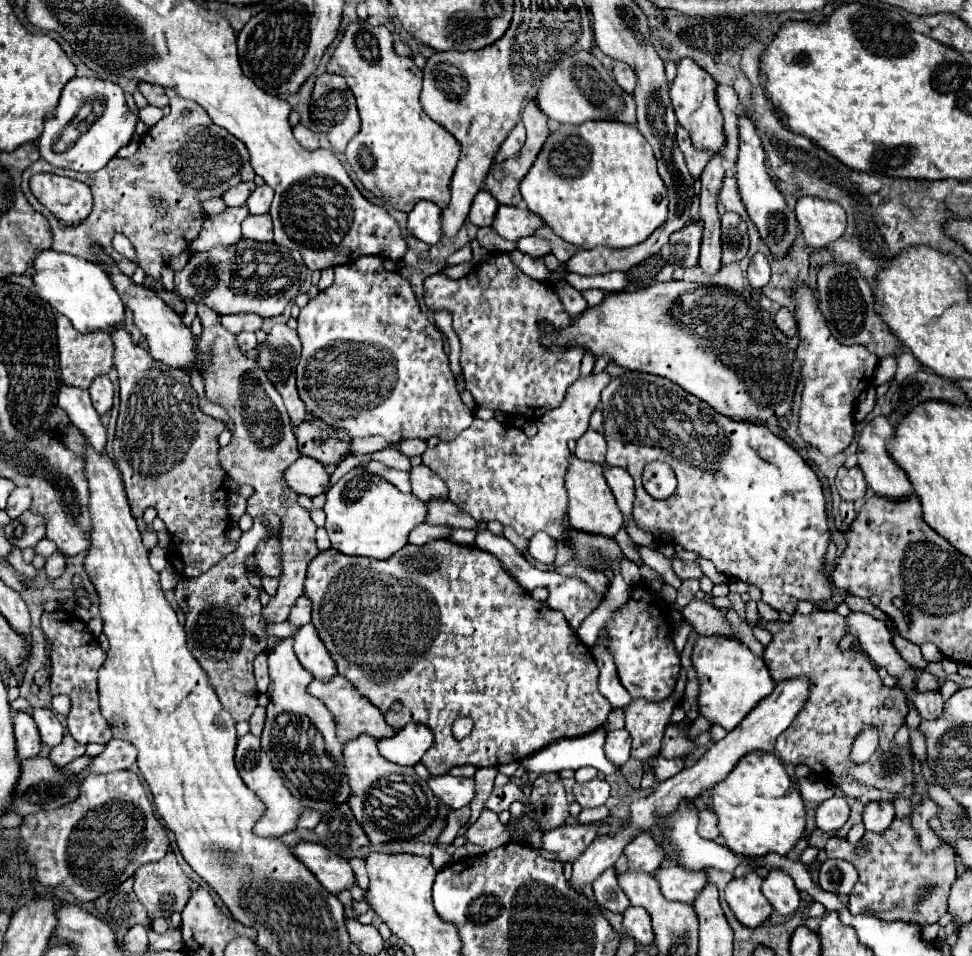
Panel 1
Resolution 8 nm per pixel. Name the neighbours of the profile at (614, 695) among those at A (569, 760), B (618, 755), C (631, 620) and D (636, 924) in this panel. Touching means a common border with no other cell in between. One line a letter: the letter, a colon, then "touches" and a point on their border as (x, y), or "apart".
A: apart
B: apart
C: touches (616, 671)
D: apart

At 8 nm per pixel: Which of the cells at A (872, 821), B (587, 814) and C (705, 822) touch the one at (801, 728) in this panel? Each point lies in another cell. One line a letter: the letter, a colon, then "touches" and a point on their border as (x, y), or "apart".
A: touches (877, 801)
B: apart
C: apart

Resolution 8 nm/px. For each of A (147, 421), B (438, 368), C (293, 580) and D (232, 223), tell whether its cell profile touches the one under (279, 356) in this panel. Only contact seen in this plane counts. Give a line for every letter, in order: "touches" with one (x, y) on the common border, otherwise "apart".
A: apart
B: touches (296, 385)
C: touches (275, 388)
D: apart

